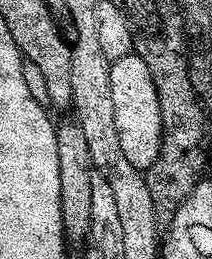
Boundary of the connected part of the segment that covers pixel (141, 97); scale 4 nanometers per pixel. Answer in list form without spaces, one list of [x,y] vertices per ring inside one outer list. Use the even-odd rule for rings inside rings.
[[[134,53],[110,60],[109,89],[113,93],[113,114],[117,120],[117,137],[121,137],[121,149],[133,169],[146,172],[157,161],[157,153],[163,144],[161,125],[161,101],[157,101],[157,85],[149,73],[149,65]]]

